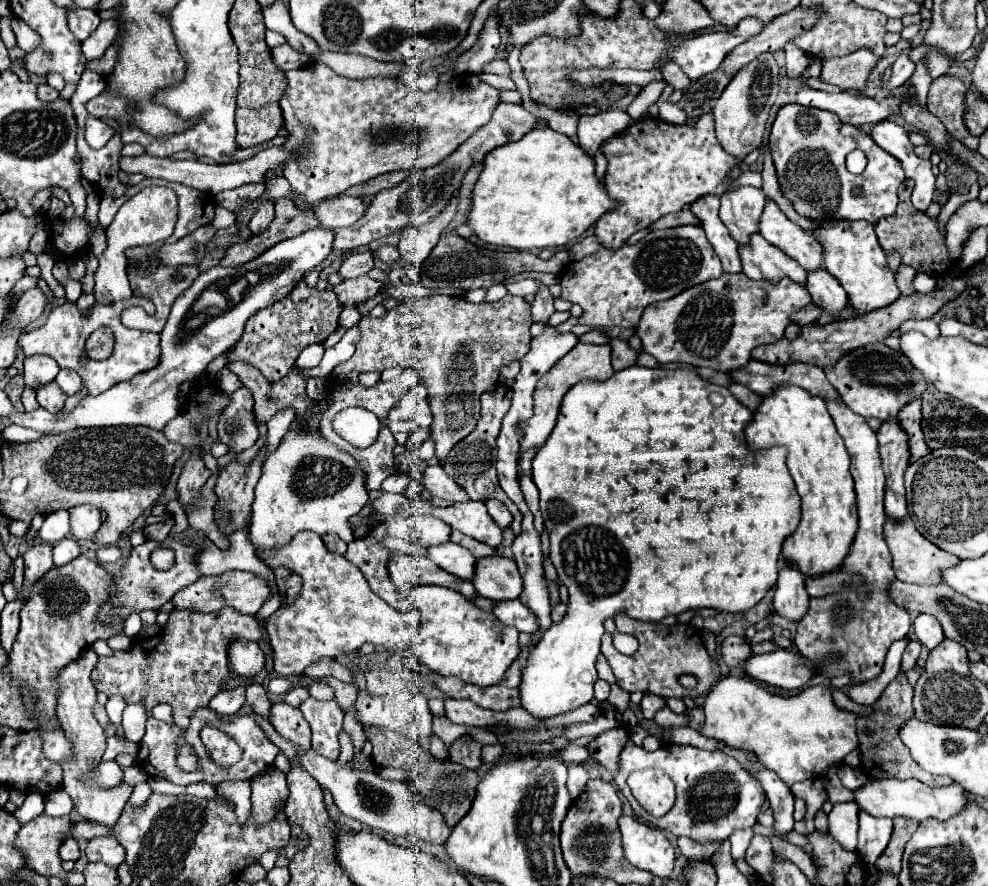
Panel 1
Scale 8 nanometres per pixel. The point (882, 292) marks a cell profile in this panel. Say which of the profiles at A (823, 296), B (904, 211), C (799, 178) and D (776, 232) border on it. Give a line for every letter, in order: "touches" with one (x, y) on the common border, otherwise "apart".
A: touches (839, 283)
B: touches (878, 242)
C: touches (844, 218)
D: touches (820, 248)

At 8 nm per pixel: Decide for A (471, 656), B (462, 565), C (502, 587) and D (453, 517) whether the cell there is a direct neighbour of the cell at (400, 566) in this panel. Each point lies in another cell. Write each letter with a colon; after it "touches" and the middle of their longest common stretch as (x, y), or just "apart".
A: touches (442, 586)
B: touches (446, 570)
C: touches (473, 586)
D: apart

